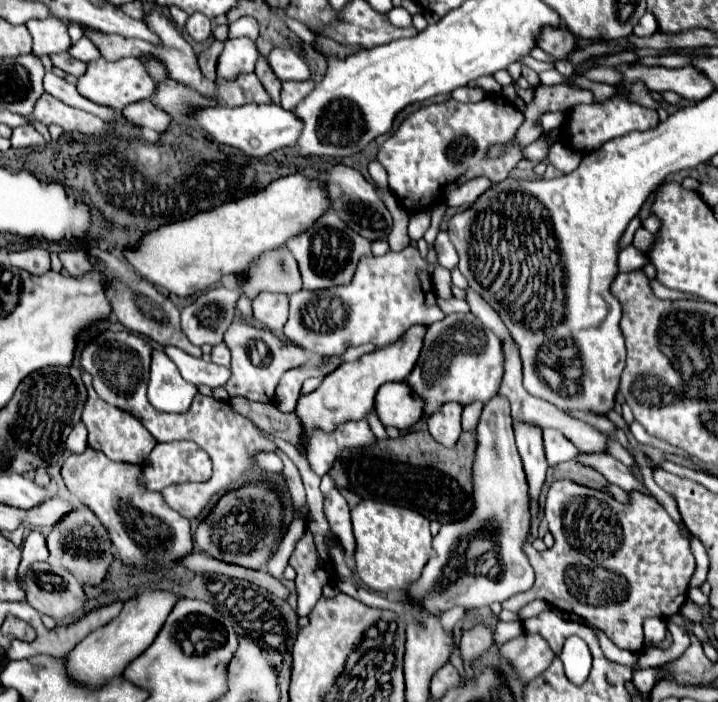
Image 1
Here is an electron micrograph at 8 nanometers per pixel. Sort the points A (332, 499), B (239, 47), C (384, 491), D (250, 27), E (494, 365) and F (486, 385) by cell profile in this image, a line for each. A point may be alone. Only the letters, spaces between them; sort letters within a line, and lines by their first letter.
A
B
C
D
E F

